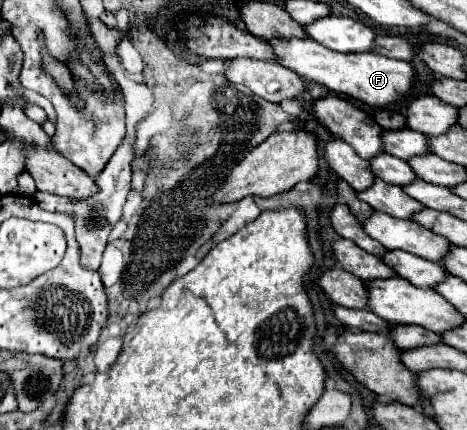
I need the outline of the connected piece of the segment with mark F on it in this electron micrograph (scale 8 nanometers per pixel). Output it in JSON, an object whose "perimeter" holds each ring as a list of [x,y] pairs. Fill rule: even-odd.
{"perimeter":[[[273,39],[269,43],[275,55],[279,57],[281,65],[293,69],[303,79],[313,79],[339,95],[353,97],[375,109],[383,109],[393,103],[403,103],[411,95],[417,81],[417,71],[411,61],[391,59],[373,51],[339,53],[339,51],[329,51],[319,43],[313,43],[313,39]]]}

